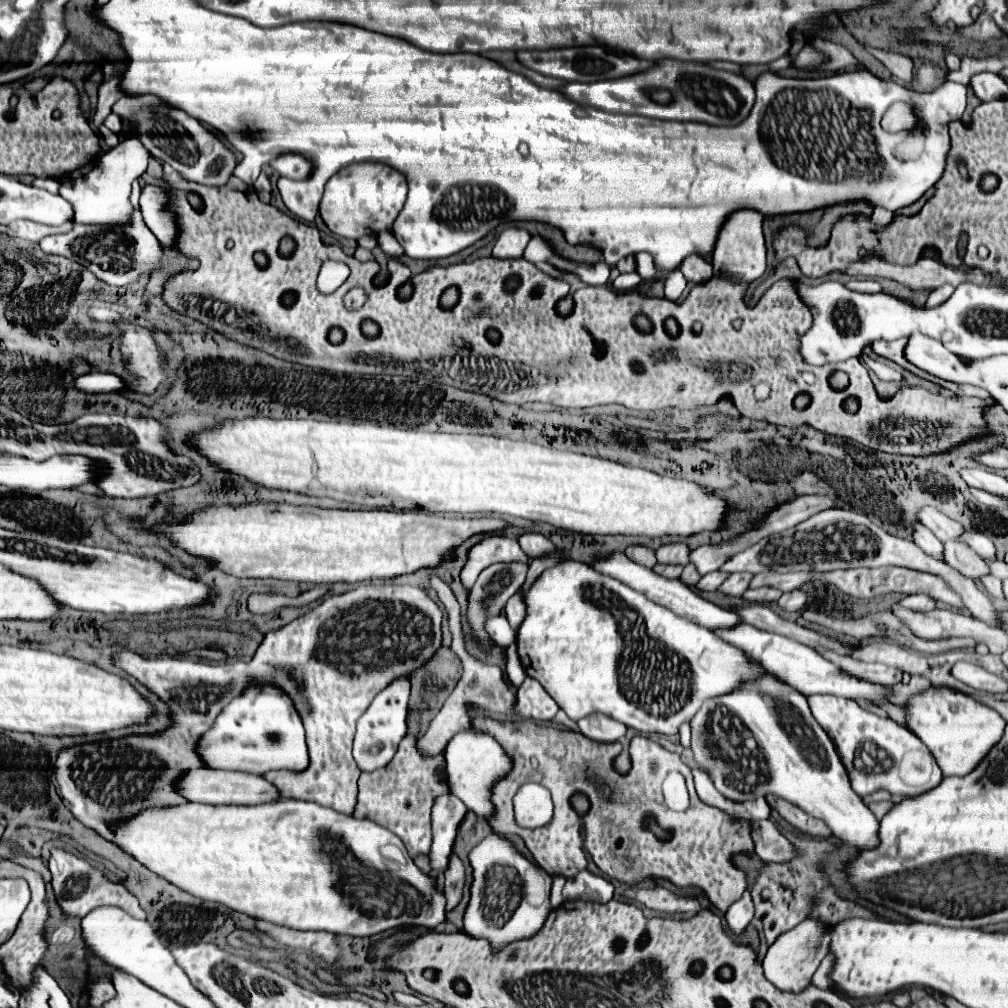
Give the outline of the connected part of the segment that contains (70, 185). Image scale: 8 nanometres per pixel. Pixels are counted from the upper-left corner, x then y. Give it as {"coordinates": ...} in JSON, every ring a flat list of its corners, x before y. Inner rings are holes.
{"coordinates":[[130,135,130,139,120,141,108,155,102,155,98,161,98,167,94,167,86,177,76,177,62,181,60,195,68,201,72,201,76,209,76,223,98,223,98,225,114,225,124,223,132,215,130,205,130,187,132,181,136,181,148,167,150,153,140,145,140,141]]}

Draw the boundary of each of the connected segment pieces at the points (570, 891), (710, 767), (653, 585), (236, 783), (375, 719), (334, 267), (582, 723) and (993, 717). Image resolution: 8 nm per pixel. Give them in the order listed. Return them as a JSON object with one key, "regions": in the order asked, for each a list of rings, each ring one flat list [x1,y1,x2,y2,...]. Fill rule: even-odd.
{"regions":[[[580,871,576,877,569,878,562,891,564,900,596,901,596,903,608,903,612,899,612,893,614,885,590,871]],[[762,677,760,681,748,683,724,697,704,701,702,709,692,719,692,751,724,797,732,801,748,801,772,793,798,805,810,817,824,821,836,839,858,851,868,851,880,845,878,819,850,787,848,773,832,739,828,739,824,729,812,717,806,697,794,687,782,685,774,677]],[[614,553,614,555,610,555,608,559,600,559,600,561,596,561,592,567,594,567,596,571,604,573,604,575,610,575,610,577,614,577,614,579,620,579,620,581,626,583,628,587,632,587,632,589,644,593,650,601,656,601,658,605,664,605,664,607,668,607,670,611,674,611,676,615,680,615,680,617,684,617,684,619,688,619,688,621,692,621,692,623,696,623,696,625,702,625,702,627,706,627,706,629,712,629,712,631,716,631,716,629,732,629,734,625,740,625,740,623,742,623,742,619,740,619,734,611,726,611,726,609,722,609,722,607,718,607,718,605,714,605,714,603,710,603,710,601,706,601,706,599,700,597,694,589,682,585,678,579,666,579,666,577,662,577,662,575,656,575,652,569,642,567,642,565,630,561,624,553]],[[194,769,188,771,184,777,178,779,180,793,188,797,190,801,196,803,212,803,212,805,262,805,262,803,272,803,280,799,280,791,268,783,264,777,248,775,248,773,228,773,228,771,218,771,218,769]],[[400,677,392,685,388,685,388,689,378,693,376,699,372,701,372,705,366,709,366,713,358,719,352,754,362,772,382,769,392,761,392,757,398,749,398,743,404,737,408,697,410,697,410,681,406,677]],[[326,261,318,274,316,287,320,293,334,293,348,278,350,270,344,263,338,261]],[[588,715,578,721,580,733,592,741,598,743,614,743,626,735,626,725,620,725,618,721,612,721,604,715]],[[930,687,910,701,908,727,936,757,944,777,964,777,972,773,976,765,990,753,990,749,1002,739,1006,721,994,709,976,703,968,695,954,693,946,687]]]}

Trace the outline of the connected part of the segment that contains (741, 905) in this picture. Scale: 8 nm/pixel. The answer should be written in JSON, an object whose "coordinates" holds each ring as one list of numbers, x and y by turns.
{"coordinates":[[744,893,744,897,734,901,730,905,730,909,726,911,726,921,736,935,740,935,746,929,746,925,752,921,752,917,754,917,754,905,752,905,750,893]]}

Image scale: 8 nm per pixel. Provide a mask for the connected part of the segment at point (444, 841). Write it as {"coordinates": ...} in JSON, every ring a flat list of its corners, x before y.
{"coordinates":[[450,792,438,797,434,802,431,813,433,838,430,848,430,865,432,865,430,873,434,877,438,877,442,869,446,869,458,825,462,823,466,813,468,813,466,805]]}

